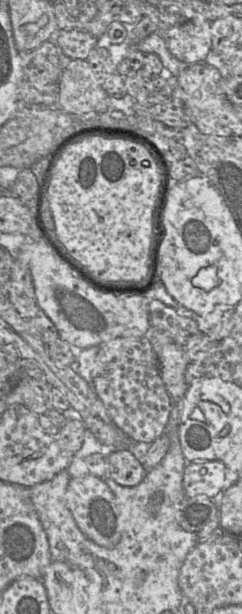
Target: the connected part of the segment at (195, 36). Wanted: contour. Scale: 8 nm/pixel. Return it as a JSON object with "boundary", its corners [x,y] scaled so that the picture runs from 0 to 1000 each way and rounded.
{"boundary":[[[839,26],[760,33],[669,55],[690,77],[719,93],[760,103],[847,101],[876,81],[876,36]]]}

